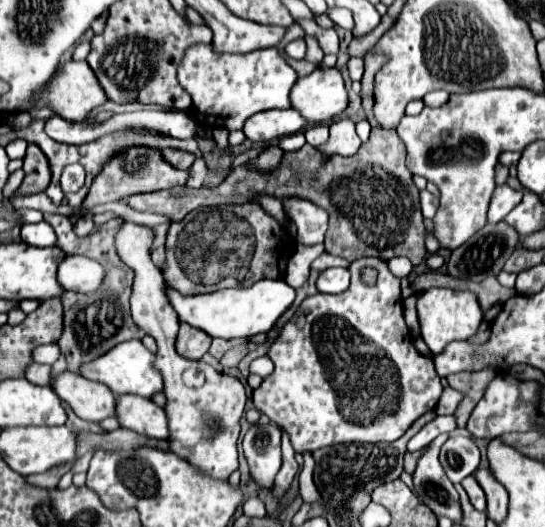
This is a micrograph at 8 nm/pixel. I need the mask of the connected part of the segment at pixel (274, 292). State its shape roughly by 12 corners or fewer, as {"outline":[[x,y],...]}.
{"outline":[[283,279],[181,295],[179,321],[221,339],[267,333],[295,299]]}

